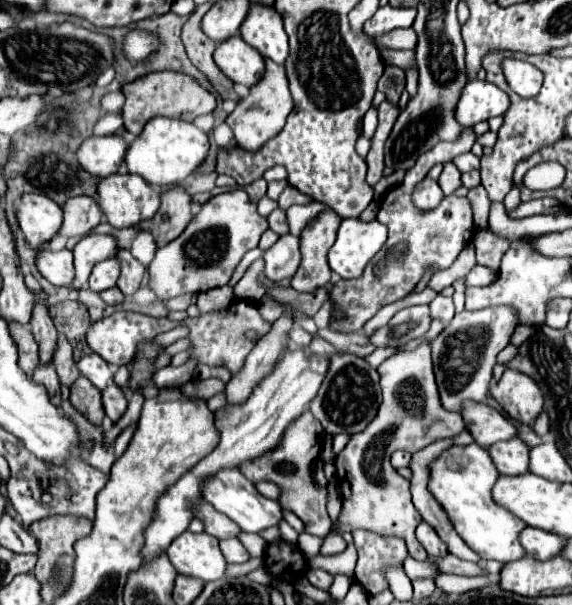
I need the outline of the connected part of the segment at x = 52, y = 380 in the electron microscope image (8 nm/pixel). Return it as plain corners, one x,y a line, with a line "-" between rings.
53,364
49,366
39,366
33,374
33,380
35,384
41,384
45,386
45,390
49,392
49,398
53,400
53,404
61,404
61,386
59,386
59,378
57,378
57,372
53,368

